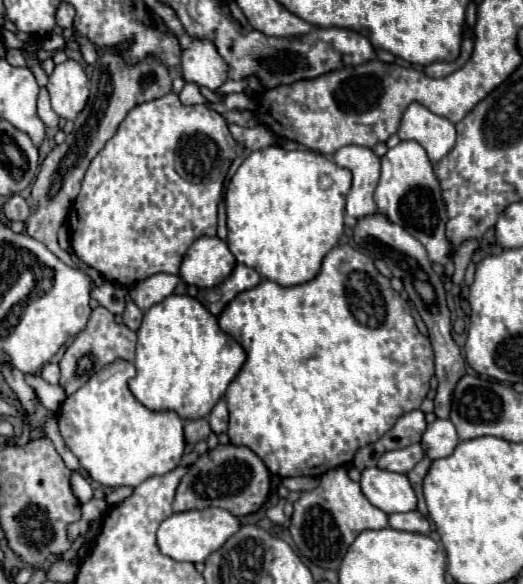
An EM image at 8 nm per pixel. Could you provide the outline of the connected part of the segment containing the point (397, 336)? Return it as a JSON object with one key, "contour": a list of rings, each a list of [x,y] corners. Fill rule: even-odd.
{"contour":[[[348,244],[332,248],[324,256],[322,270],[318,272],[318,276],[306,284],[282,288],[272,280],[262,280],[258,286],[244,290],[222,310],[222,314],[218,316],[218,324],[226,334],[230,334],[246,350],[246,356],[248,356],[242,370],[238,372],[234,382],[228,386],[226,396],[224,396],[228,410],[230,410],[230,428],[228,428],[230,442],[234,446],[246,446],[252,452],[256,452],[262,458],[262,462],[266,464],[266,468],[272,474],[282,476],[282,478],[298,476],[298,474],[306,474],[306,476],[318,474],[320,470],[324,474],[326,468],[336,468],[336,466],[350,462],[354,458],[354,452],[360,446],[376,442],[380,436],[384,436],[394,426],[394,422],[400,416],[420,408],[422,400],[426,398],[426,394],[430,390],[430,378],[434,376],[434,354],[432,354],[430,340],[420,334],[420,330],[412,318],[408,302],[404,302],[400,298],[400,294],[392,290],[390,280],[384,278],[376,270],[372,258],[354,250]]]}

